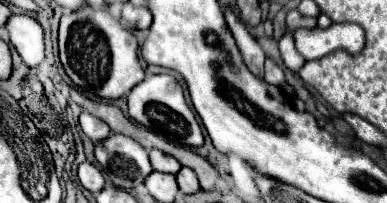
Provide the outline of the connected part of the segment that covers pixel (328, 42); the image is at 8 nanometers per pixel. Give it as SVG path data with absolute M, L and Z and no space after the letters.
M334 23L328 29L296 29L294 43L304 59L320 59L334 49L358 53L364 47L364 31L354 23Z

